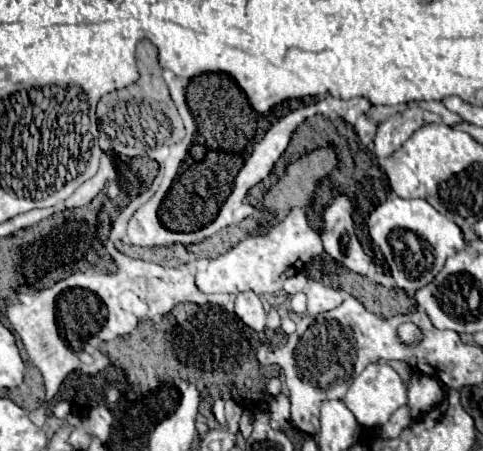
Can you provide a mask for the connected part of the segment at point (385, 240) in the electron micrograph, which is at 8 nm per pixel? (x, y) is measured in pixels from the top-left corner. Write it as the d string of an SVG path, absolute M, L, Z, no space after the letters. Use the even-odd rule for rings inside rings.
M391 195L369 215L367 229L373 243L381 247L395 285L401 287L409 297L413 297L415 291L435 279L435 275L443 269L447 257L465 247L461 229L425 199L401 199Z

